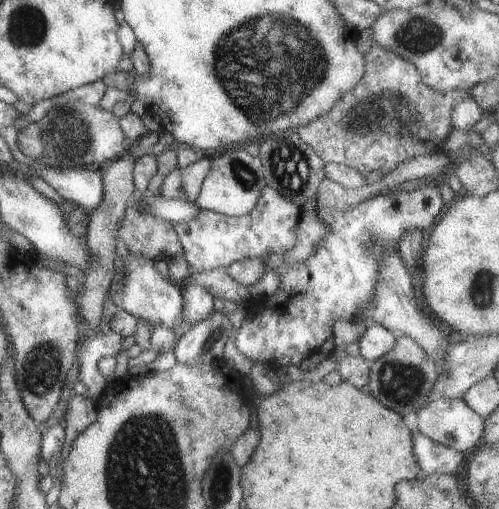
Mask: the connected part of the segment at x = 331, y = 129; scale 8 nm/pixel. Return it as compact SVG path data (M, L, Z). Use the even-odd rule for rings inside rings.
M372 45L363 56L364 72L361 79L345 93L337 97L334 106L317 119L298 127L295 133L325 163L338 163L367 175L379 170L390 172L401 162L418 155L442 150L445 139L453 129L450 126L450 111L468 92L454 89L448 92L433 91L421 82L415 66L405 58L399 57L378 45Z

